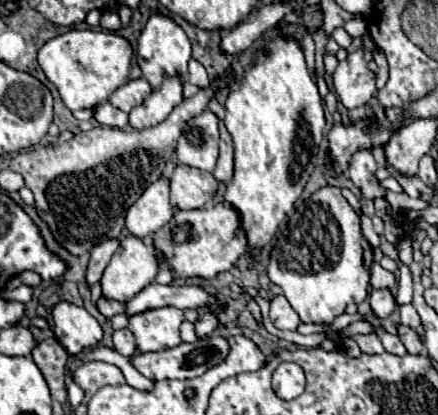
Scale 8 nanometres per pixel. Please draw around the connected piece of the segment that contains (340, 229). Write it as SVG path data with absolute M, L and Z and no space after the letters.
M322 187L298 209L300 217L292 217L288 221L288 235L278 239L274 249L270 251L268 261L268 277L272 283L282 287L284 297L298 313L302 323L318 323L330 325L338 315L344 313L346 305L360 305L368 297L370 289L370 265L372 265L372 247L364 239L360 231L360 217L350 207L350 203L340 193L340 187Z

